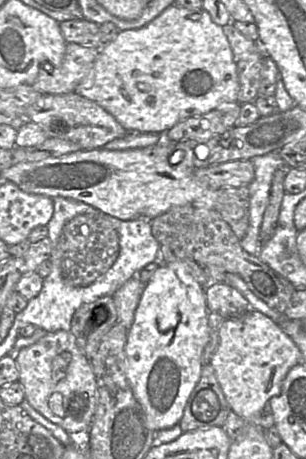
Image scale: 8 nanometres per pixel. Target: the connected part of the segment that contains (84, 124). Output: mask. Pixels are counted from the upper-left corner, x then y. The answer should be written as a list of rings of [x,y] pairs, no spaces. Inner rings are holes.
[[[75,92],[43,94],[28,107],[26,119],[38,124],[47,138],[59,138],[73,142],[82,150],[103,148],[113,139],[125,137],[127,131],[110,113],[94,101]]]

